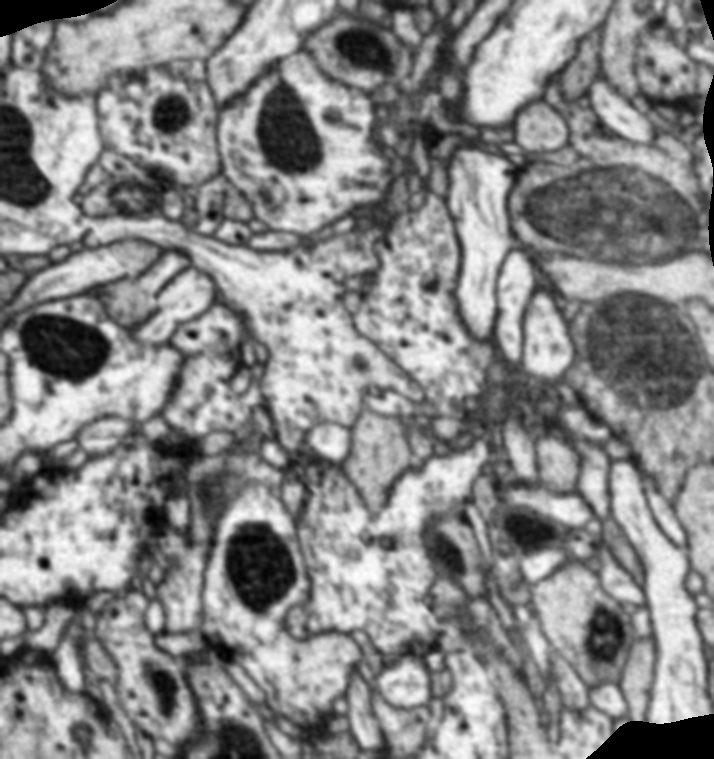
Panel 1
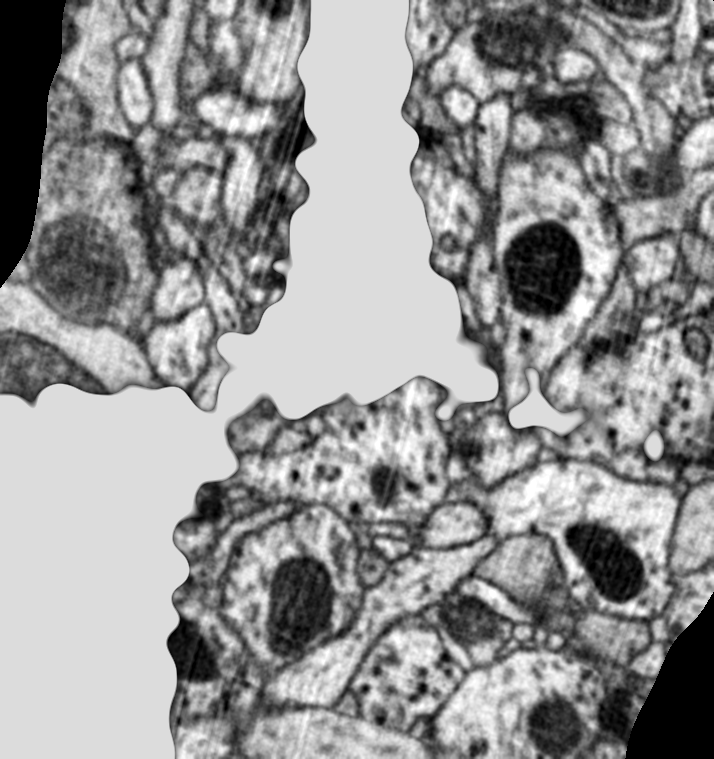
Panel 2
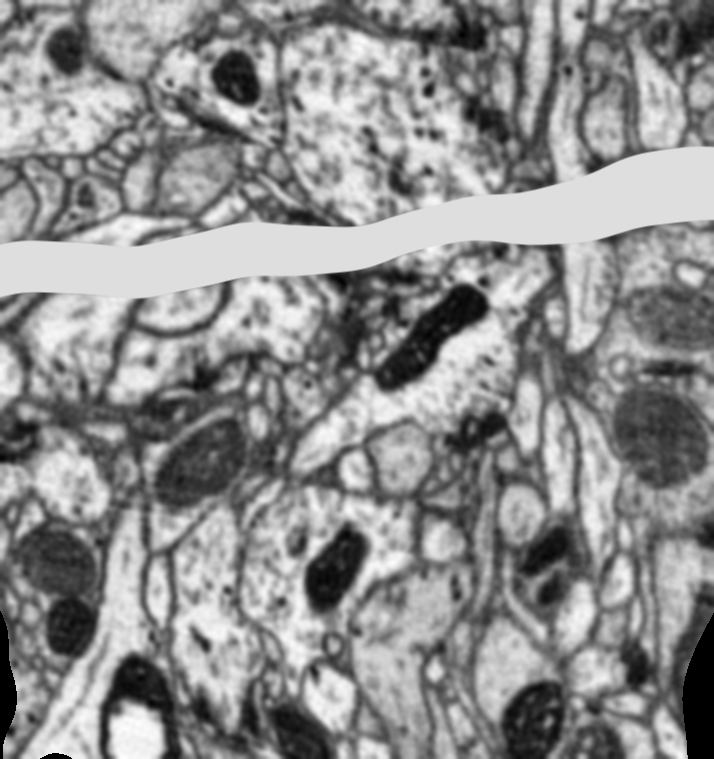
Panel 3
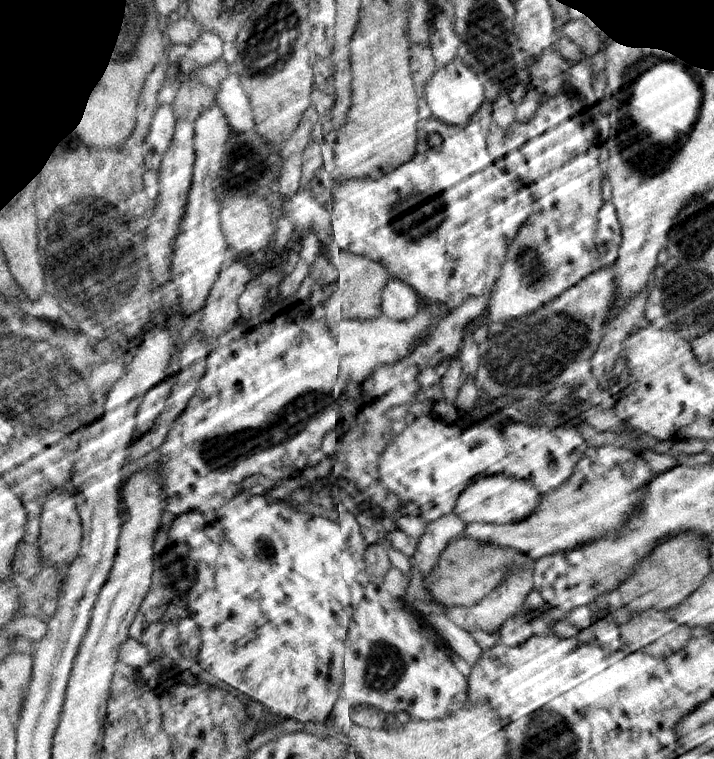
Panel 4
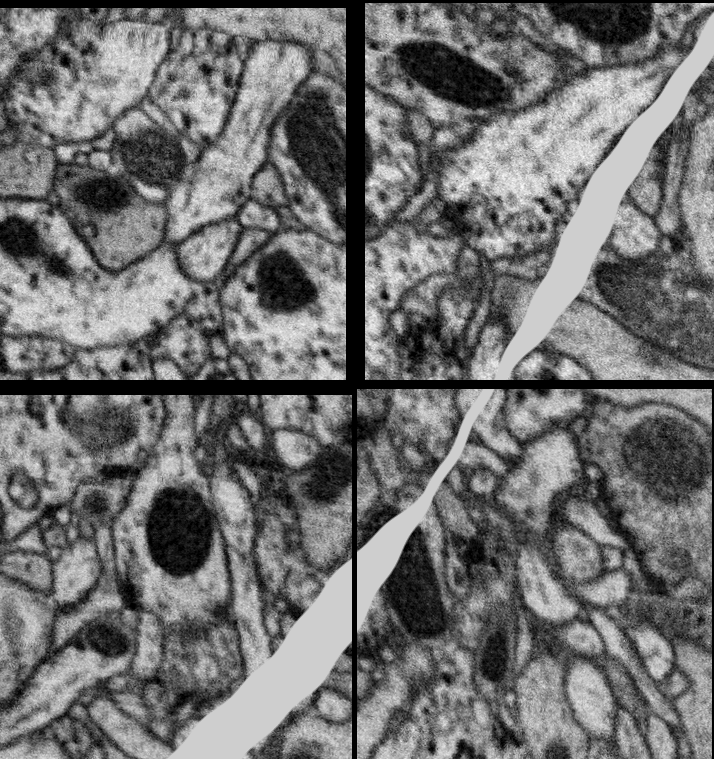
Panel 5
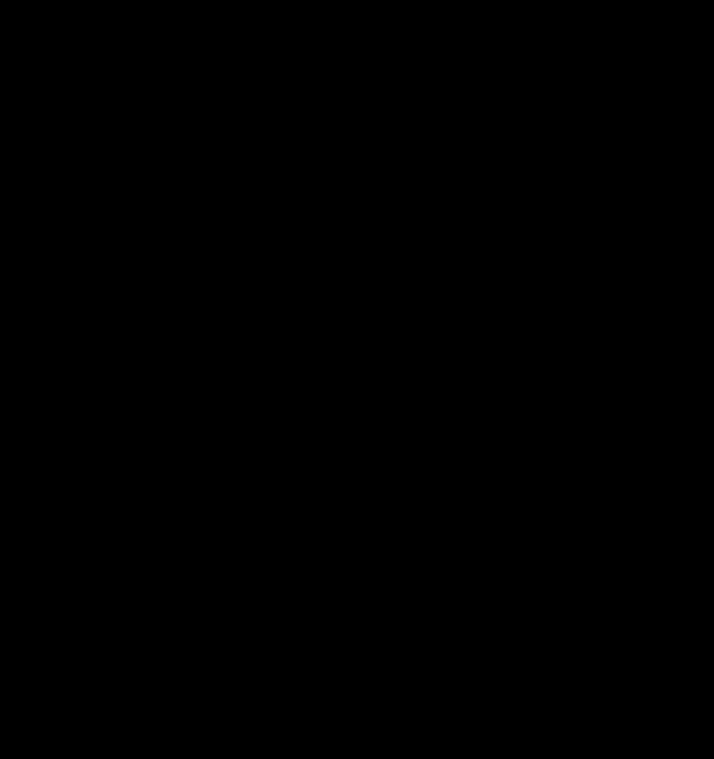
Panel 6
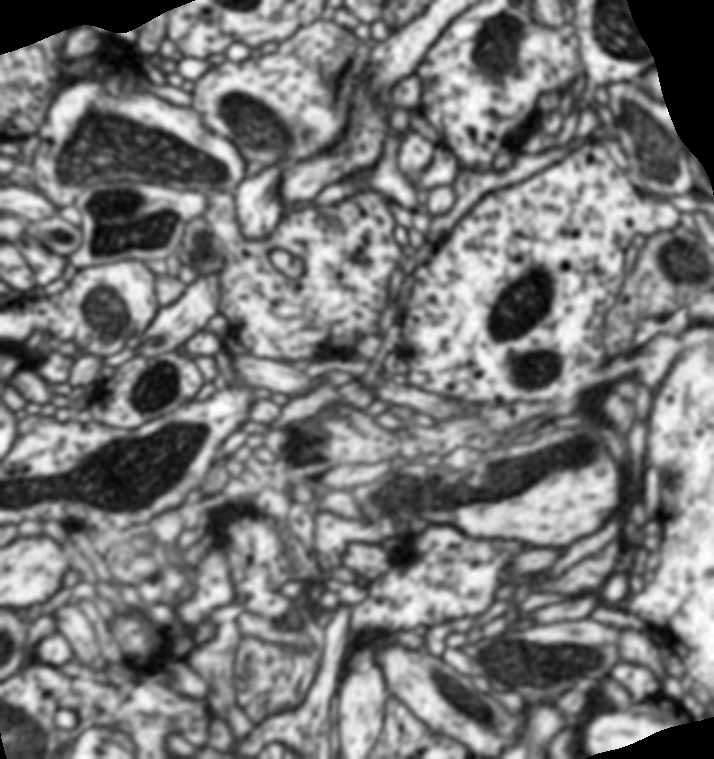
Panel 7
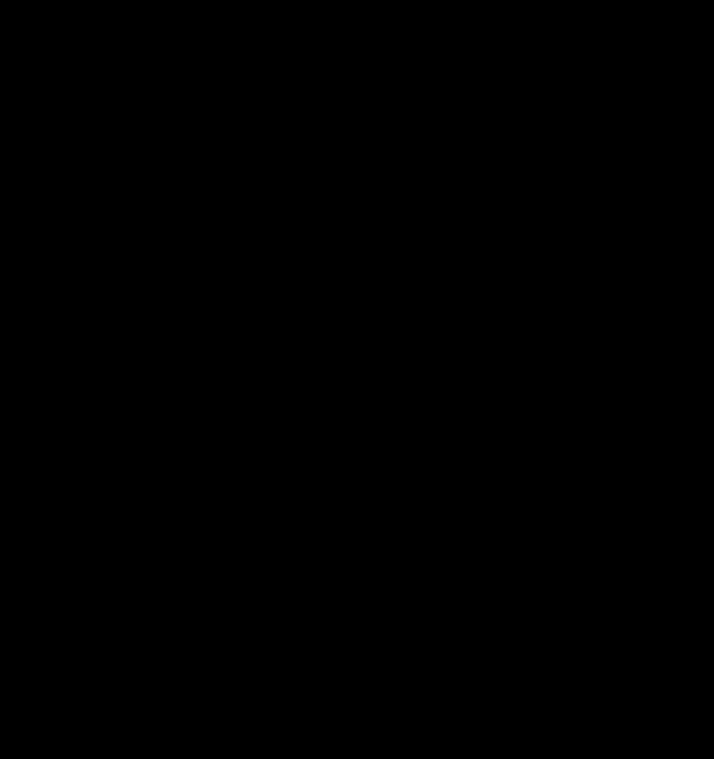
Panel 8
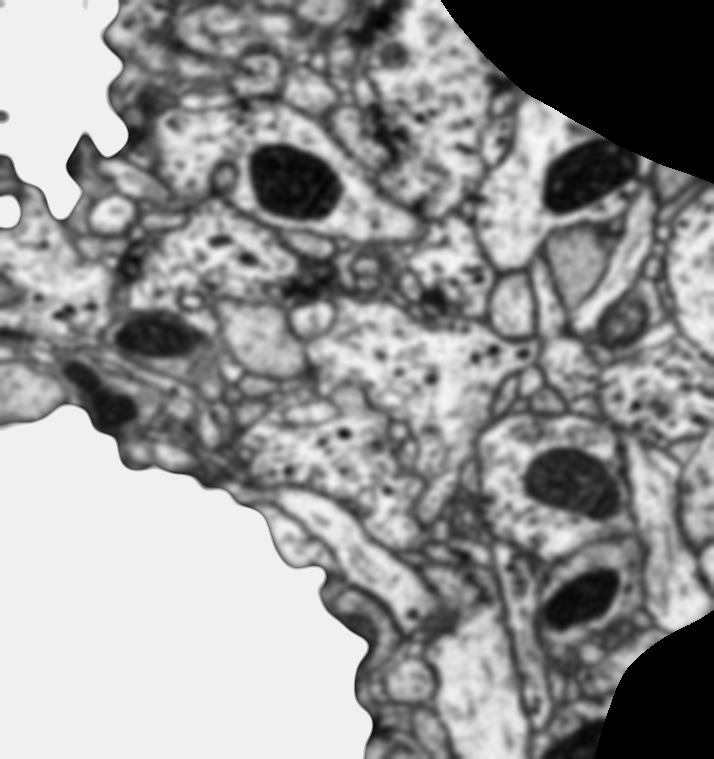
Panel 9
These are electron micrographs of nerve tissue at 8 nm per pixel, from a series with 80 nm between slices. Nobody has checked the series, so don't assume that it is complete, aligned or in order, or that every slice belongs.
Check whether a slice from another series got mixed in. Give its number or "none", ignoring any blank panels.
7

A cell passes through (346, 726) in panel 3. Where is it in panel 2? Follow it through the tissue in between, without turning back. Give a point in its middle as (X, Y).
(459, 104)

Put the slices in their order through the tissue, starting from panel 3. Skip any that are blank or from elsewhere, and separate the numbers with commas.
3, 4, 1, 9, 2, 5

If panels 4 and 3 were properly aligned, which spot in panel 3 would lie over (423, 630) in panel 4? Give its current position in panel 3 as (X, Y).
(210, 119)

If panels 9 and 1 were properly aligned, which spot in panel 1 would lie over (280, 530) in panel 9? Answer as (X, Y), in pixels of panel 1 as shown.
(509, 329)

